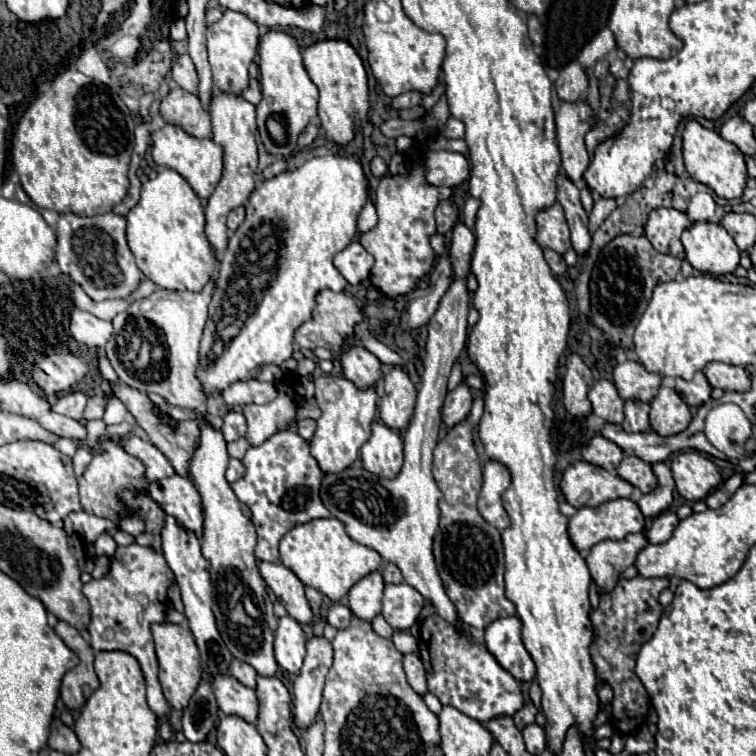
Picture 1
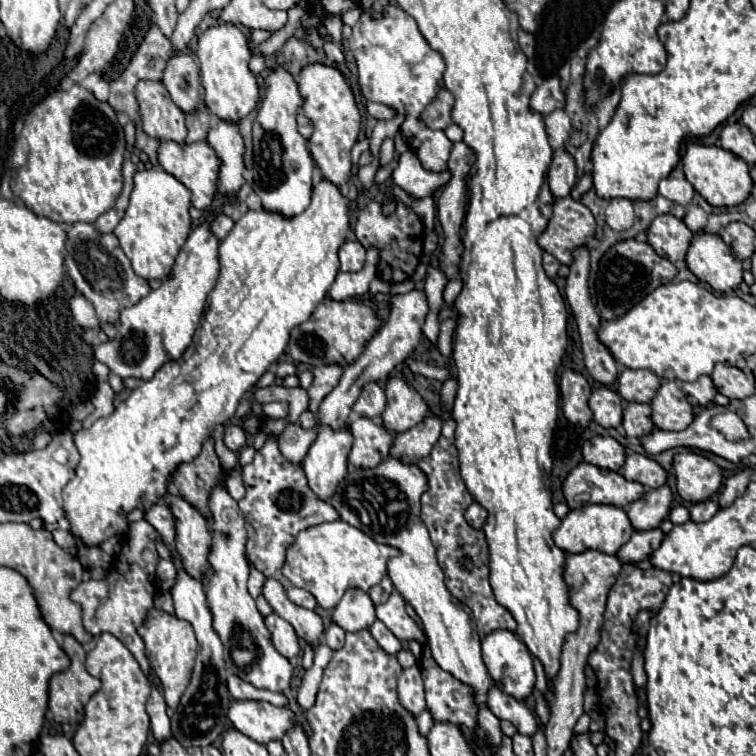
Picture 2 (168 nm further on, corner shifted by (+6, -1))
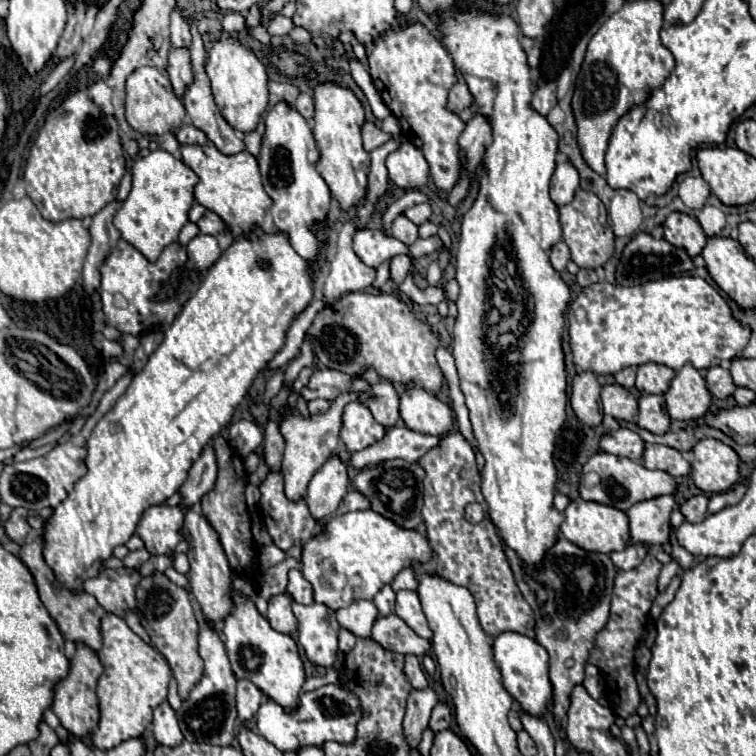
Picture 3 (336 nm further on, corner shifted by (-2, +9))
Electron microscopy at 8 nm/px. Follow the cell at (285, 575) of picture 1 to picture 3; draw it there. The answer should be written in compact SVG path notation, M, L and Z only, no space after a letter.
M292 603L292 611L298 619L300 645L306 657L312 663L332 667L338 649L338 631L340 625L336 621L336 613L326 605L300 605Z

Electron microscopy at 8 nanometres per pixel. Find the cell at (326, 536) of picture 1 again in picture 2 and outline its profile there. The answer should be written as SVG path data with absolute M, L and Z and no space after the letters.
M338 519L300 531L296 543L286 551L282 573L292 581L292 585L310 591L322 609L334 609L346 589L368 593L370 587L380 583L382 577L386 577L386 563L394 555L400 555L400 551L390 545L376 543L360 529Z

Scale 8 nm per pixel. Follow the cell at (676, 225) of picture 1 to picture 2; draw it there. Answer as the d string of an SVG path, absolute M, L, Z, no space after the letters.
M658 215L648 229L648 243L652 249L672 263L686 257L692 237L694 233L674 215Z

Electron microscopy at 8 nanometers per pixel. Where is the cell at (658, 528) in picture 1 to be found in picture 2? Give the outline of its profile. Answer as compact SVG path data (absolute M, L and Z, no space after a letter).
M652 529L652 531L636 531L630 541L616 553L616 557L622 563L640 563L644 559L648 559L656 547L660 547L664 535L660 529Z

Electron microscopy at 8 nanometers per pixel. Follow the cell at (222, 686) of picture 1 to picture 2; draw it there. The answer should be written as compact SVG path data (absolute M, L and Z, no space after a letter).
M232 701L228 719L240 733L266 745L280 741L282 735L294 727L296 713L288 707L274 707L262 701Z

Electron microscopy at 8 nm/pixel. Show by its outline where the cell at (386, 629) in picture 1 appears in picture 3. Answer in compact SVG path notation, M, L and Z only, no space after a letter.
M390 613L388 617L378 617L372 629L372 639L378 641L382 647L394 651L394 653L414 653L414 655L424 655L430 649L430 641L418 637L404 625L400 617Z

